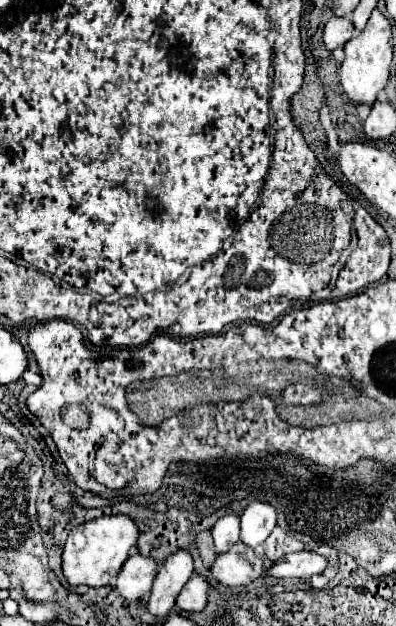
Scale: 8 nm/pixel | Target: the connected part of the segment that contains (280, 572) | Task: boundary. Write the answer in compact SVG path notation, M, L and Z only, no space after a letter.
M304 549L272 563L266 575L276 579L310 579L312 575L320 575L324 569L326 569L326 559L314 551Z

